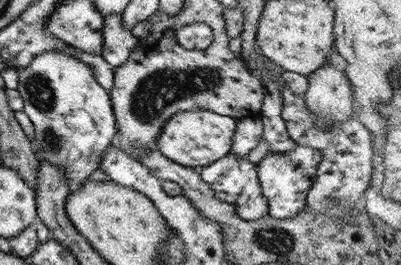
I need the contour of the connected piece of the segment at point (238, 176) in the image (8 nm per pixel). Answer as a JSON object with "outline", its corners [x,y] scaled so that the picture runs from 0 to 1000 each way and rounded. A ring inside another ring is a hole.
{"outline":[[[571,574],[556,596],[491,638],[499,675],[516,694],[534,743],[554,766],[586,785],[589,811],[603,830],[643,830],[666,815],[663,755],[653,740],[641,679],[638,634],[616,596],[584,596]]]}

